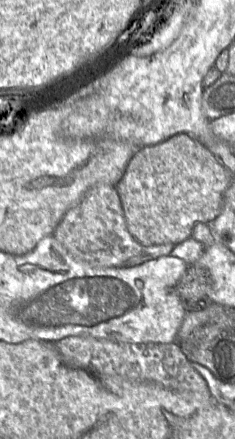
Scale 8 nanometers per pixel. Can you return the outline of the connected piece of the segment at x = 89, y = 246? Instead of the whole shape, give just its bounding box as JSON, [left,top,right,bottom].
[53,184,174,268]

